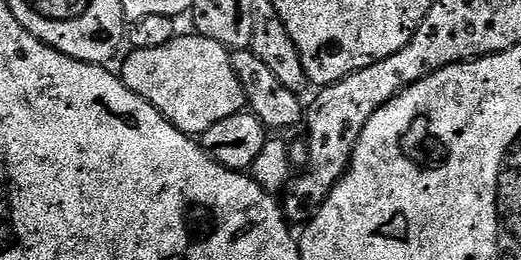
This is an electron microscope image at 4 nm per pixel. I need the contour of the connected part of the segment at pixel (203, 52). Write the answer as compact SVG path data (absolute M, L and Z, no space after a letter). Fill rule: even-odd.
M202 36L175 37L163 47L132 49L118 76L134 95L146 99L178 131L202 135L214 123L241 112L247 101L234 73L231 52Z

